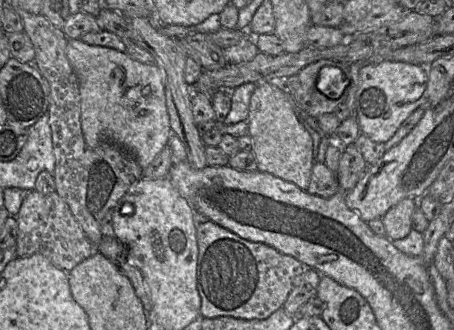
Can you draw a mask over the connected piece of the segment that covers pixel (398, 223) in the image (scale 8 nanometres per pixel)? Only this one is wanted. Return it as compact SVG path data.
M406 198L393 206L382 217L385 227L385 236L391 241L405 238L412 230L411 217L418 207L419 200Z

